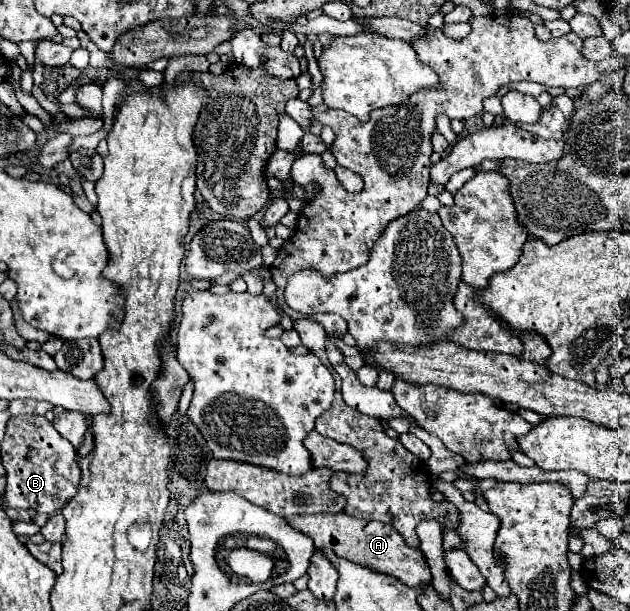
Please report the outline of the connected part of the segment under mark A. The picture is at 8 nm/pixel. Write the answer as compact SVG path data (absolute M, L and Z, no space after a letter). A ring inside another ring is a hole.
M345 513L337 515L297 515L289 519L289 525L309 535L317 549L333 549L339 557L363 563L375 571L387 573L411 587L423 587L431 583L431 571L425 555L419 547L409 547L395 527L381 521L363 521Z

